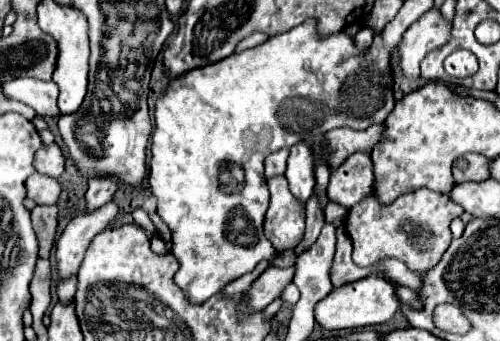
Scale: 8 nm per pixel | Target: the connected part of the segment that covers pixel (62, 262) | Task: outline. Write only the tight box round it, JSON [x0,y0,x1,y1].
[56,201,118,279]

